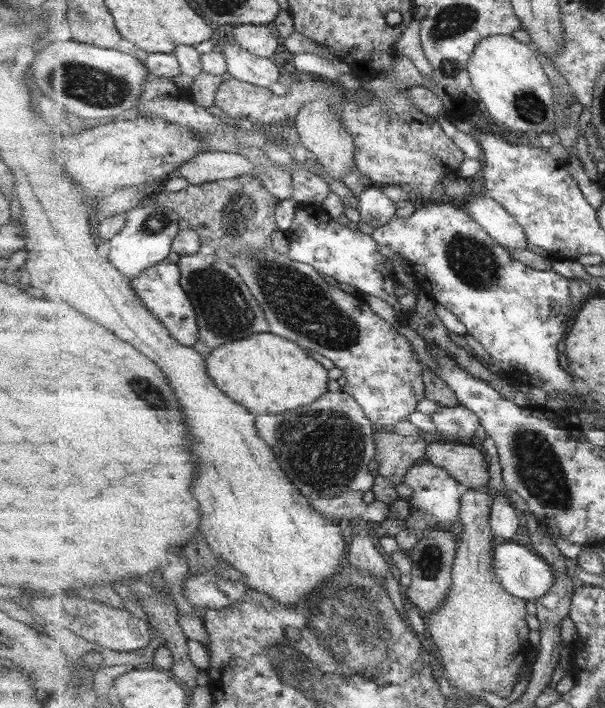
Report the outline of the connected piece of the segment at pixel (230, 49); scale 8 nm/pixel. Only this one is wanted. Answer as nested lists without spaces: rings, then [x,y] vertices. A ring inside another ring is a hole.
[[[237,41],[223,43],[222,53],[228,62],[228,72],[231,76],[249,84],[263,88],[271,88],[279,78],[279,66],[272,58],[263,58],[245,50]]]

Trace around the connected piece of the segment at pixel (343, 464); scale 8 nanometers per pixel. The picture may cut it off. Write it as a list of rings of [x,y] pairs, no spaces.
[[[344,390],[326,392],[317,402],[300,406],[277,416],[259,416],[257,420],[259,436],[271,445],[278,461],[295,486],[308,498],[335,498],[347,491],[366,491],[375,482],[374,456],[378,448],[374,441],[374,423],[363,411],[354,396]]]

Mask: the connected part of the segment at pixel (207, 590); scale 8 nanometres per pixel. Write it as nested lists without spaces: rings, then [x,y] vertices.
[[[206,572],[185,577],[183,596],[200,611],[201,608],[221,611],[241,600],[249,590],[244,582],[222,580],[219,576]]]

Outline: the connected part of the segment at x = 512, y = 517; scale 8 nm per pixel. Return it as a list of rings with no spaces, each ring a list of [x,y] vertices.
[[[502,492],[494,496],[492,504],[491,526],[495,536],[507,539],[513,538],[523,525],[522,513],[509,502],[509,497]]]

